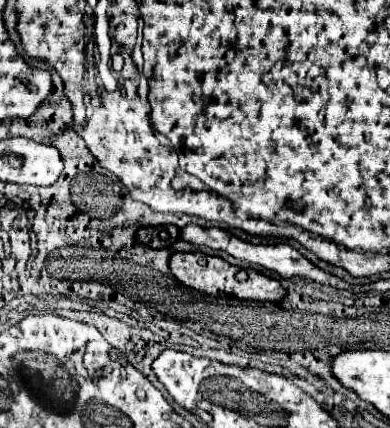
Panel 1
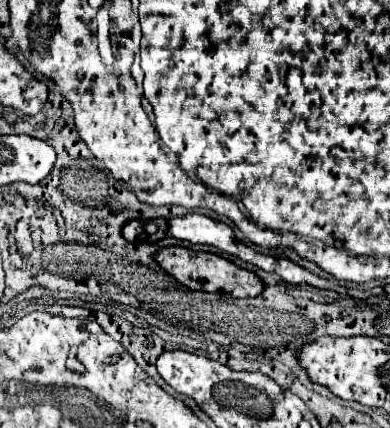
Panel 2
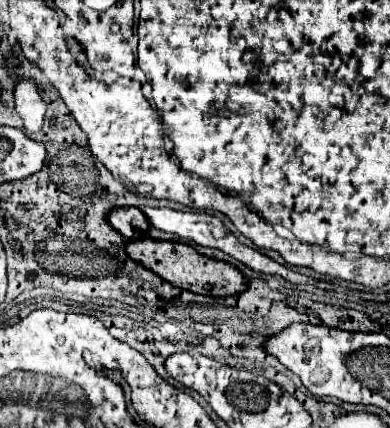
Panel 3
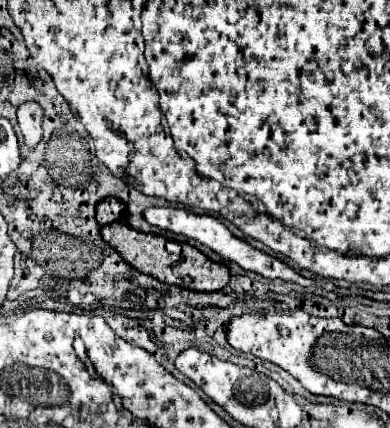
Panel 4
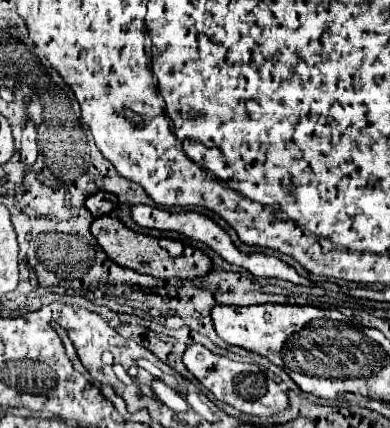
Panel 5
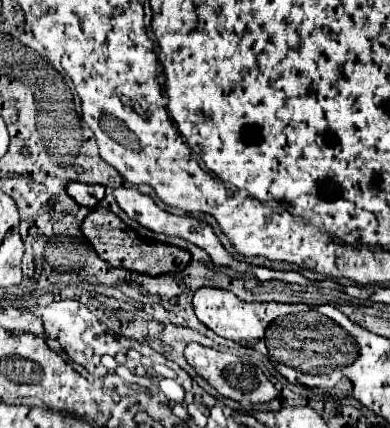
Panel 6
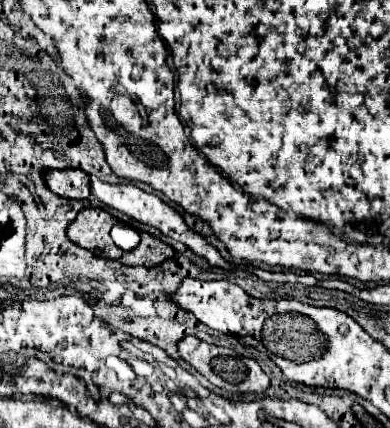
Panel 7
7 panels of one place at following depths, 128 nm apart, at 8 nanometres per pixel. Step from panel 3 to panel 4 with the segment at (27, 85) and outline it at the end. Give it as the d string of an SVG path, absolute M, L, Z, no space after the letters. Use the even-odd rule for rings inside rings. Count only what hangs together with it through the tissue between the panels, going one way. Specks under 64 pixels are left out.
M26 102L18 108L18 126L24 136L24 144L34 150L42 140L42 108L36 102Z

